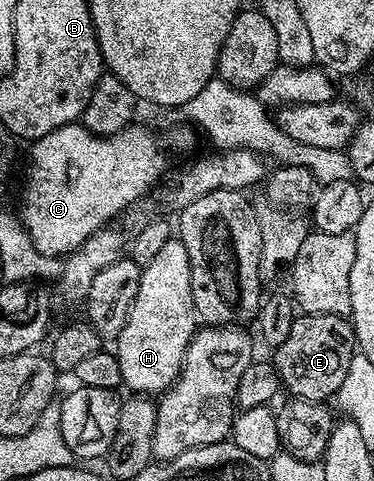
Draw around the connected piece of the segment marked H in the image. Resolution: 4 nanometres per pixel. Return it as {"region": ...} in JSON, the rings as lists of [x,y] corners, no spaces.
{"region":[[[172,239],[169,243],[165,243],[165,247],[161,247],[157,259],[142,266],[140,290],[137,291],[128,321],[117,338],[115,346],[119,346],[114,346],[113,352],[121,363],[123,385],[131,388],[130,392],[135,395],[162,394],[179,378],[179,372],[183,370],[187,348],[191,346],[191,340],[195,338],[196,332],[197,314],[193,303],[189,251],[184,247],[182,241]]]}

